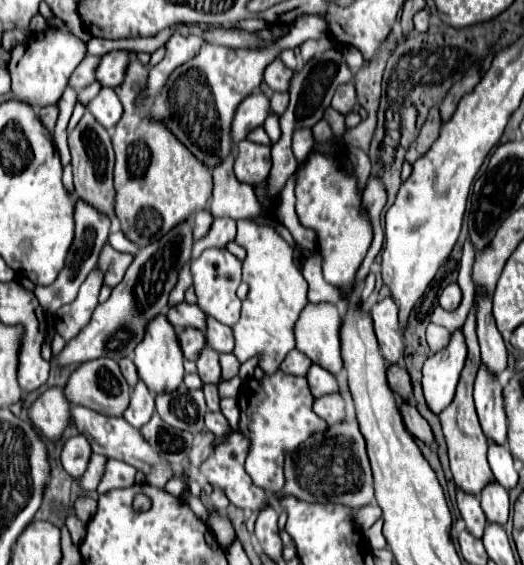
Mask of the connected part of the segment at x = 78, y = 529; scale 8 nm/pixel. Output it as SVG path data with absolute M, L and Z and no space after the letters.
M71 514L71 516L67 516L65 526L69 528L73 542L75 542L75 544L81 544L81 540L83 540L83 536L85 536L85 522L79 520L75 514Z

